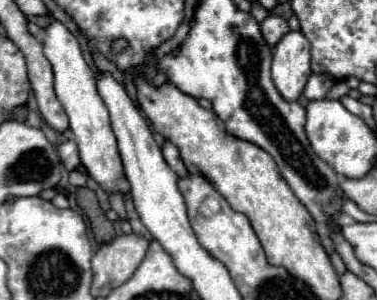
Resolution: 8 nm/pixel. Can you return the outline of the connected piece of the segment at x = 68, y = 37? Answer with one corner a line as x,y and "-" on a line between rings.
52,20
42,30
40,42
44,48
44,56
50,60
52,68
54,68
54,90
56,90
56,96
58,96
62,108
66,110
66,114
70,118
70,132
78,144
82,166
86,168
88,176
92,176
106,192
120,190
122,194
126,194
128,180
122,172
122,162
120,162
120,154
118,154
118,146
116,146
116,136
110,128
108,110
104,108
104,102
98,96
94,70
84,60
78,38
60,20

